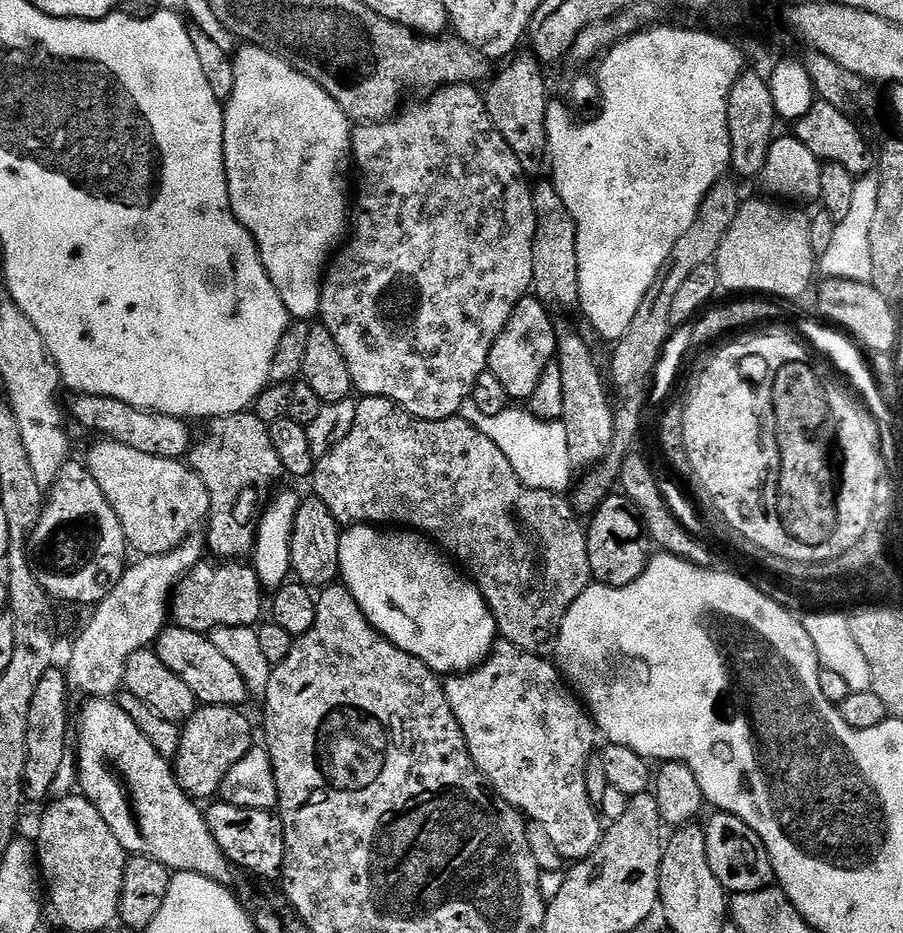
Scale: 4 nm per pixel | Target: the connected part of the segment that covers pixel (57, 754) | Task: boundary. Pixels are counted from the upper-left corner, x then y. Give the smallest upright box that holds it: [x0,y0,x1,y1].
[24,667,69,804]

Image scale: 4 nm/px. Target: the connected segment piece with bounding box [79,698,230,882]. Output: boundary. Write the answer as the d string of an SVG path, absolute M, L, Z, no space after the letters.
M106 698L85 703L88 705L80 720L79 755L83 763L103 761L118 773L130 797L143 847L146 850L148 847L147 855L151 859L173 873L192 872L208 880L223 881L230 865L214 842L205 813L199 812L192 797L182 791L173 765L164 761L165 753L149 742L123 706L112 703L116 702Z

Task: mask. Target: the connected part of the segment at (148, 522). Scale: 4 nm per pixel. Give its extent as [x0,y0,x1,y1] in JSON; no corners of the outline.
[86,438,210,557]

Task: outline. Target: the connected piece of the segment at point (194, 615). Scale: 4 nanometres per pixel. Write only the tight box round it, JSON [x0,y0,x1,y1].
[174,562,264,634]

